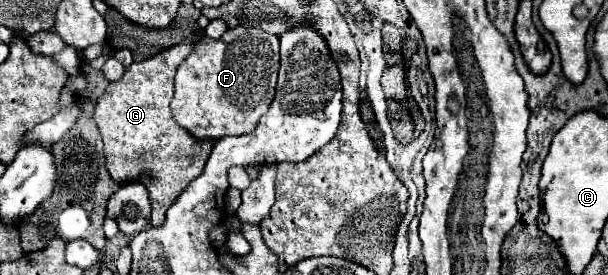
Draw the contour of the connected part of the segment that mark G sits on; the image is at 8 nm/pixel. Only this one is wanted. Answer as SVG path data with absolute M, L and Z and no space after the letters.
M183 41L146 61L132 63L122 79L108 85L94 113L104 141L108 173L116 181L140 181L148 187L152 201L152 227L160 227L164 223L168 207L192 179L202 173L213 147L213 141L209 139L188 135L170 113L176 69L198 41Z

